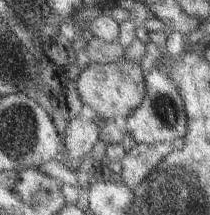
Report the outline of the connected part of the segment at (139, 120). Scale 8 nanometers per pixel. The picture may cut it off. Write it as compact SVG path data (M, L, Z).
M153 66L144 76L144 98L142 102L126 117L126 133L136 144L155 144L155 142L171 142L176 138L183 138L187 122L184 105L174 82L164 74L160 66Z

